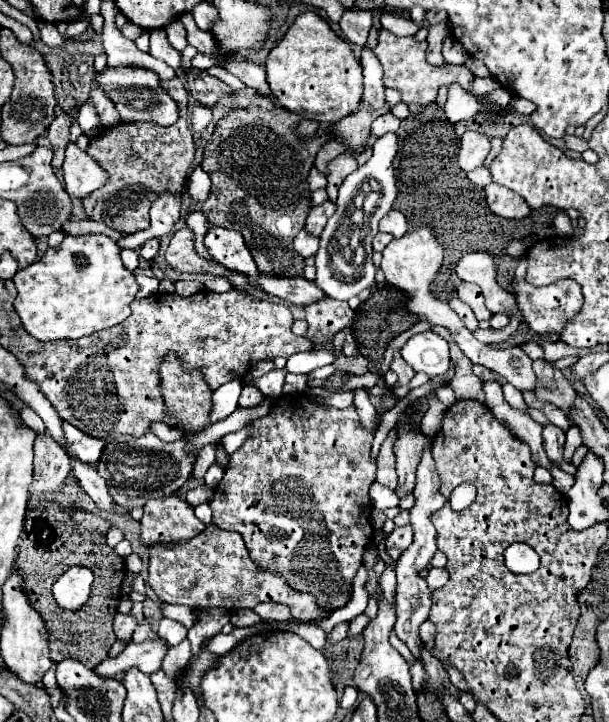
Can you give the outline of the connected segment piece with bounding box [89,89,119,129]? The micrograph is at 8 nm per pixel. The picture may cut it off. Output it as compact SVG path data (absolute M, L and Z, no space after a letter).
M93 89L93 91L89 93L89 99L93 101L95 111L97 111L97 115L99 115L99 121L101 121L101 125L103 125L105 129L107 129L109 125L119 125L119 113L117 113L113 101L111 101L109 97L105 97L105 93L103 93L101 89Z

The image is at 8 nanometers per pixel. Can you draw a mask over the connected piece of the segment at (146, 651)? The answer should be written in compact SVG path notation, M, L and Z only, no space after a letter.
M147 639L143 643L129 643L123 653L115 659L105 659L95 667L95 673L103 677L113 677L131 667L141 669L145 675L151 675L161 669L161 661L167 653L167 641L163 639Z

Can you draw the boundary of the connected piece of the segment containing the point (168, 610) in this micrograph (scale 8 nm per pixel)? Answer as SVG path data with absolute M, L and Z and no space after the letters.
M163 603L163 605L161 605L161 609L163 609L163 615L165 615L165 617L171 617L171 619L179 621L179 623L181 623L181 625L185 625L187 629L191 629L191 627L197 623L197 615L193 613L193 609L191 609L191 607Z

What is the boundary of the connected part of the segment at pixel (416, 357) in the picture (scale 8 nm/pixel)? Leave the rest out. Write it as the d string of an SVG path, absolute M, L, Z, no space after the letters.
M433 331L415 333L401 349L401 357L413 367L413 371L423 371L429 377L447 373L451 367L449 345L443 337Z

